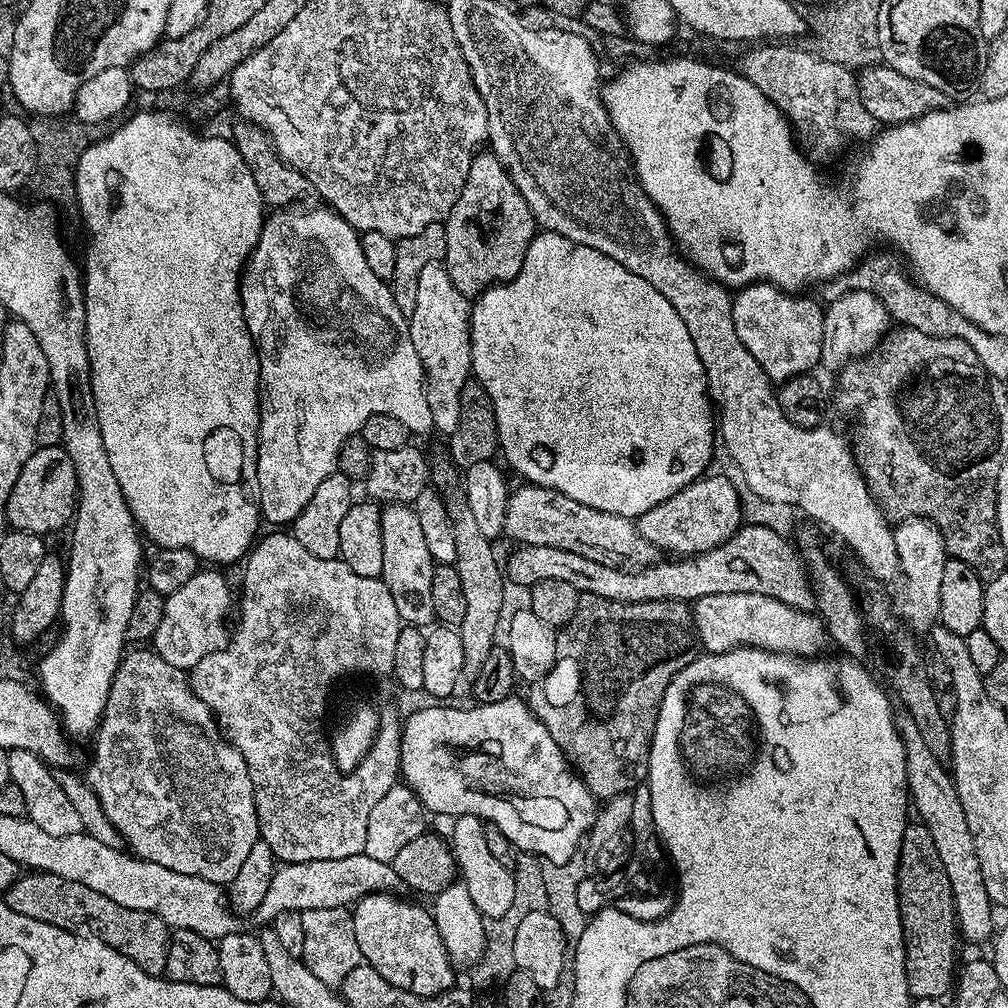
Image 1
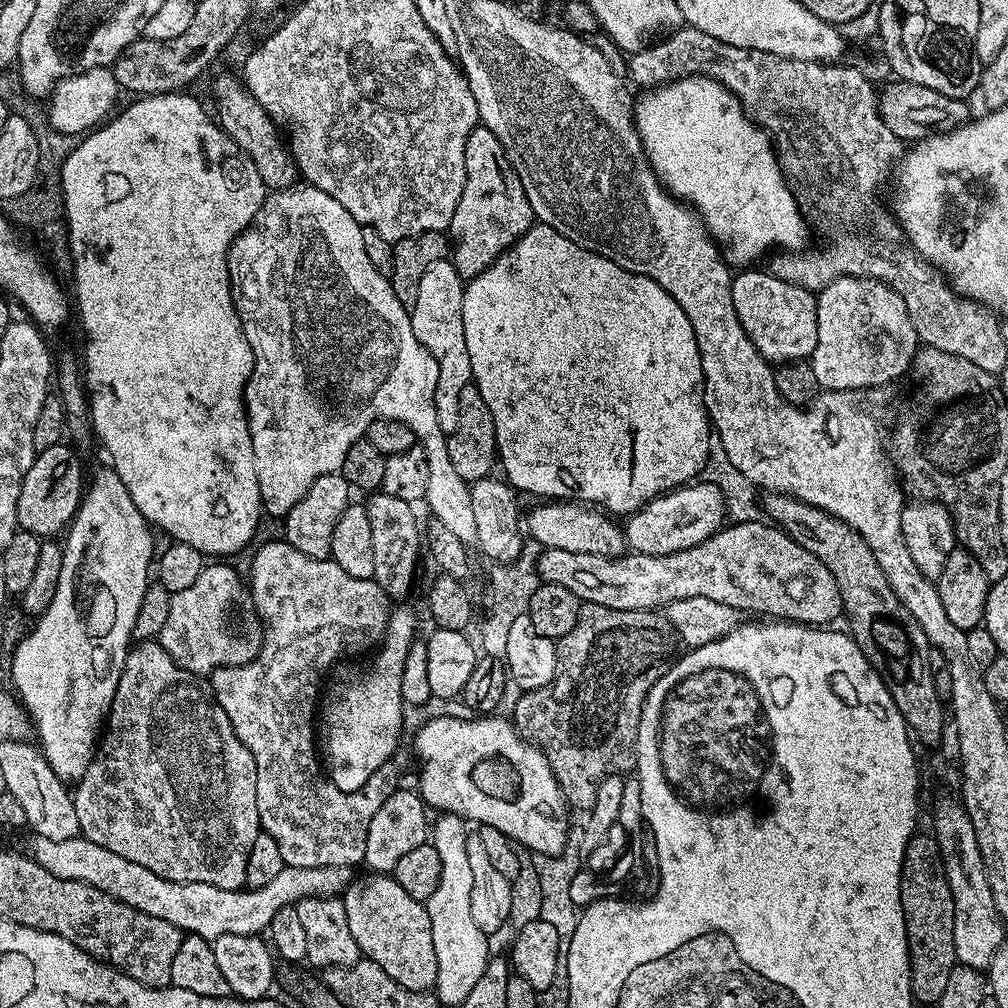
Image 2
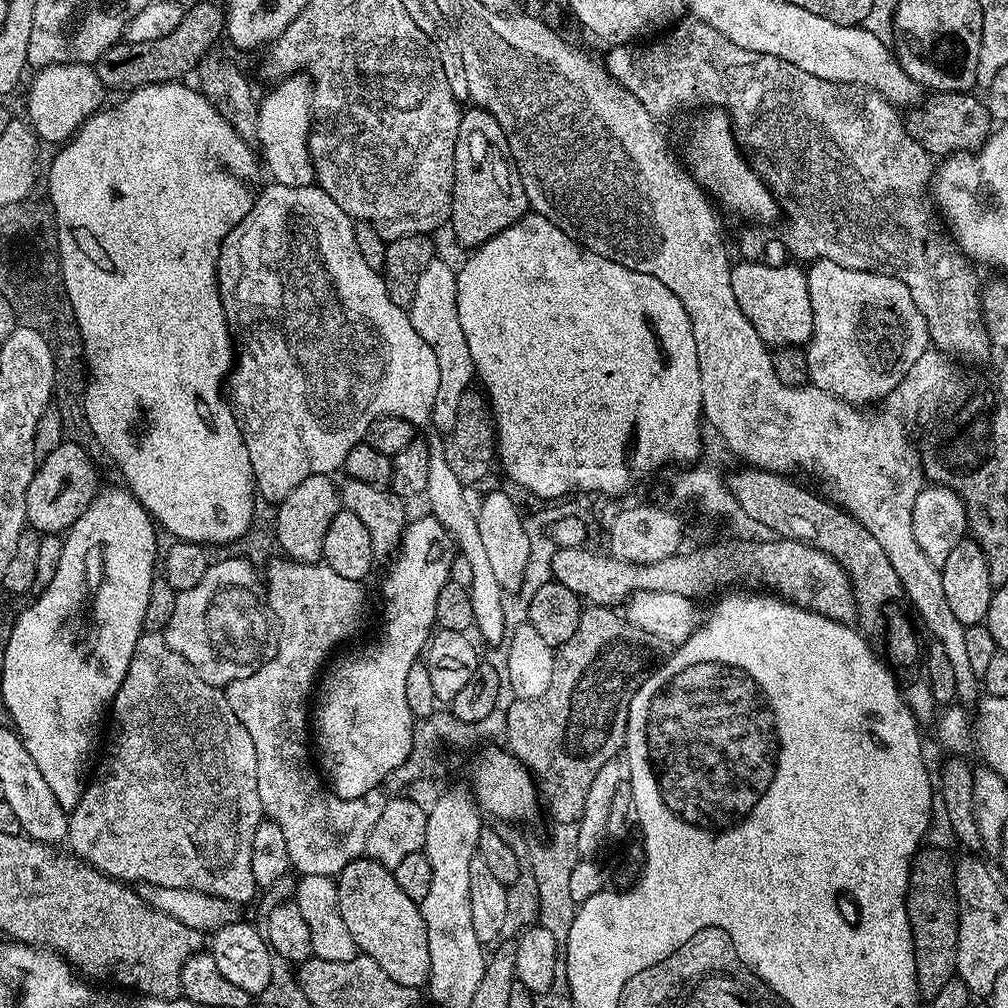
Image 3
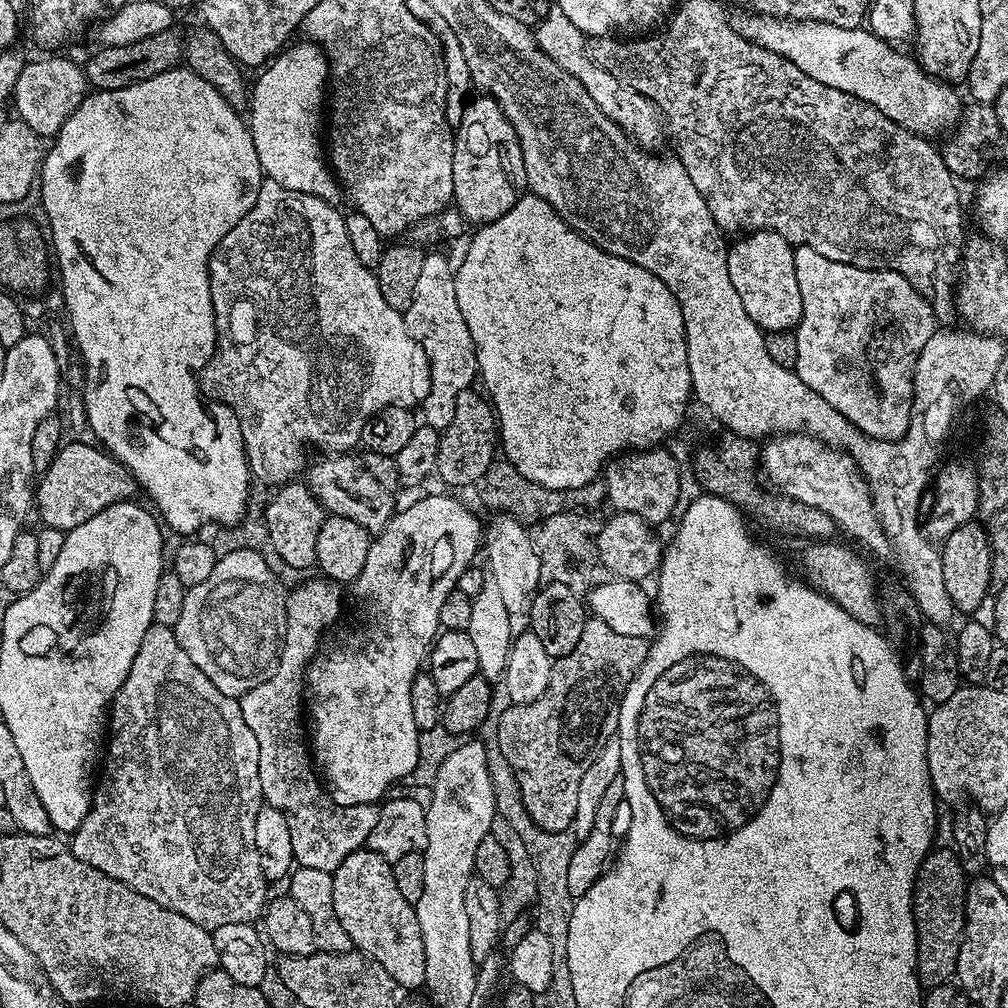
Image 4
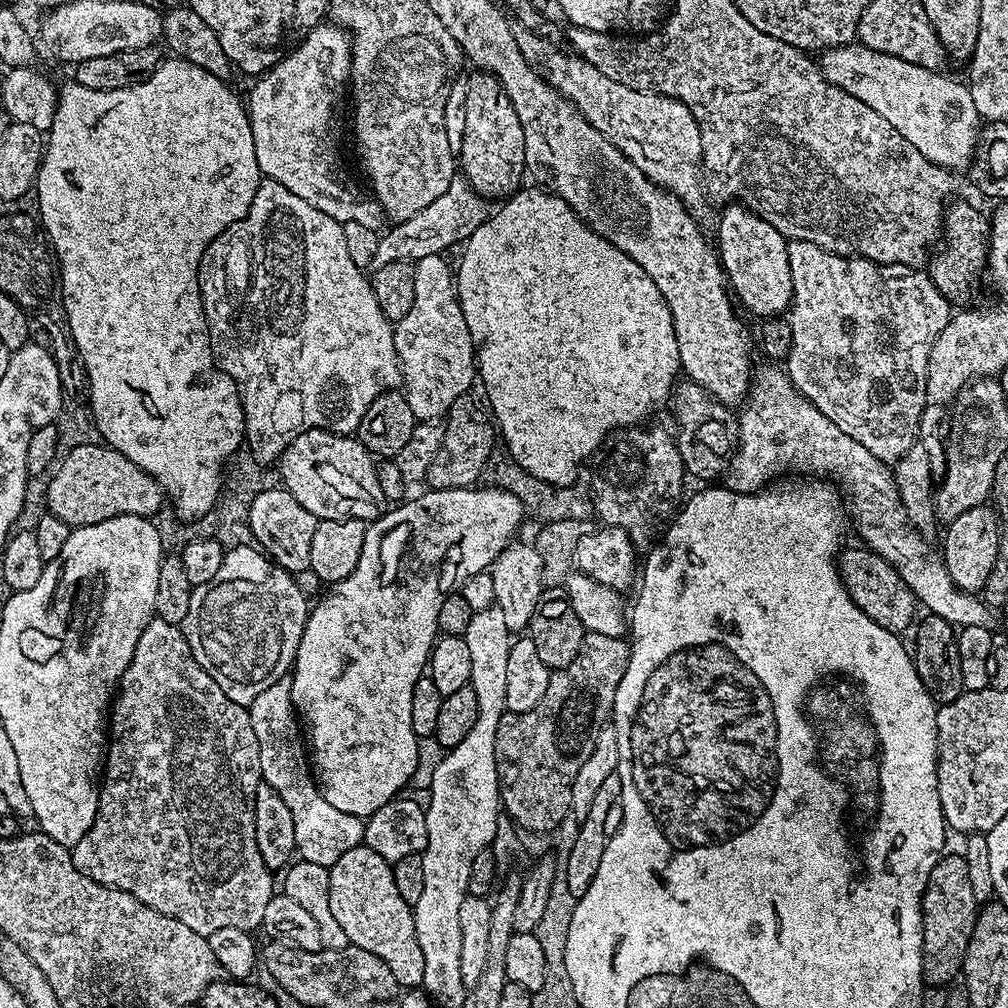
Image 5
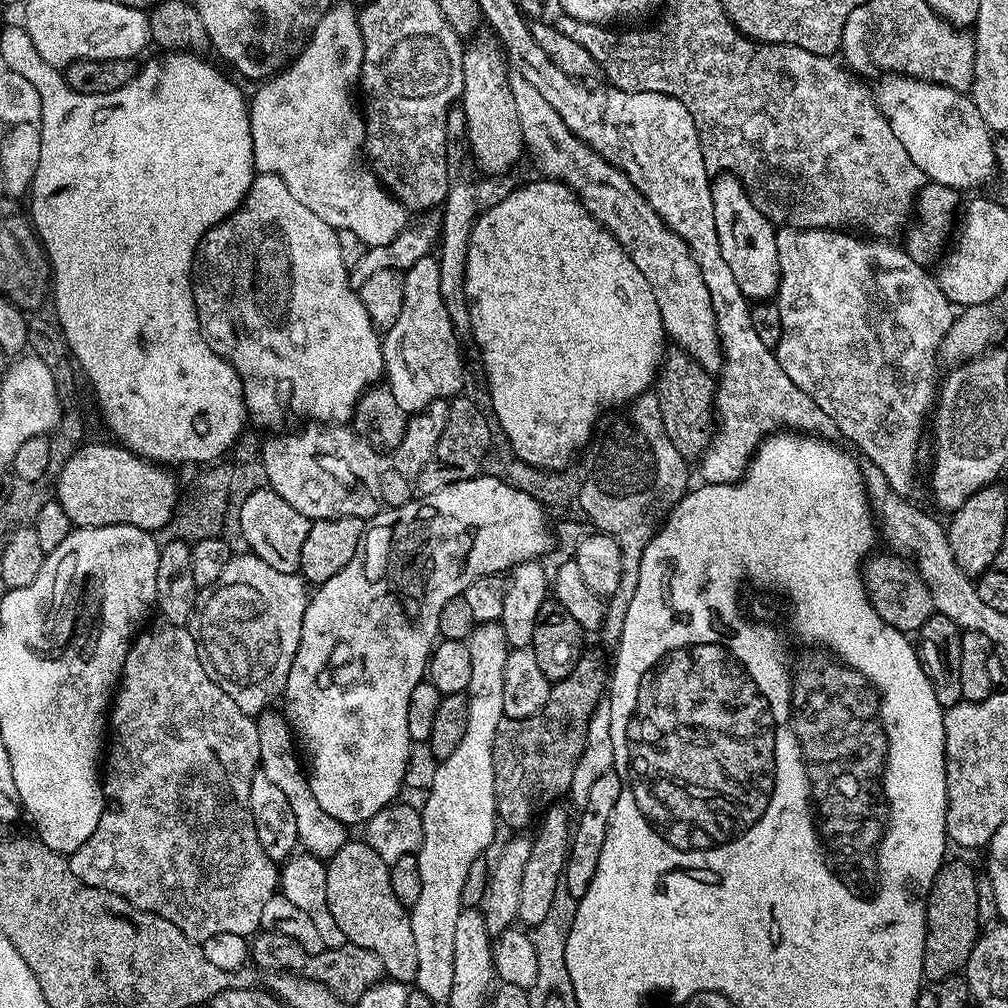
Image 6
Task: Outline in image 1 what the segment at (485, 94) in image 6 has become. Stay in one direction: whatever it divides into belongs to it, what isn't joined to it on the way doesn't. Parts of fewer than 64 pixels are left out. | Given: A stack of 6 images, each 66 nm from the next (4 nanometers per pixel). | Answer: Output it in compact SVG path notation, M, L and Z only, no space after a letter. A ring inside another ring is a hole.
M481 150L473 155L470 174L466 174L466 186L462 186L462 194L458 194L458 202L454 202L454 210L450 210L443 226L446 230L446 254L442 263L450 274L450 282L454 282L462 295L469 298L481 296L495 284L506 284L514 279L522 270L526 250L538 231L534 214L530 206L526 206L526 198L522 198L518 186L514 186L510 174L491 150Z

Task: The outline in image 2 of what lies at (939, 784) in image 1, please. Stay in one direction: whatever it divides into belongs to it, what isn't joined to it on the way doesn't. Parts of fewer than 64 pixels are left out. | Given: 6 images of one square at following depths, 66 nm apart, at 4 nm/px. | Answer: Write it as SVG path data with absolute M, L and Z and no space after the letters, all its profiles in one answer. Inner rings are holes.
M959 799L940 800L932 816L932 828L942 862L946 870L946 882L950 882L950 894L954 898L954 950L959 963L987 969L996 951L1006 943L1005 921L1001 920L990 890L988 867L978 846L976 831L971 825L967 810Z

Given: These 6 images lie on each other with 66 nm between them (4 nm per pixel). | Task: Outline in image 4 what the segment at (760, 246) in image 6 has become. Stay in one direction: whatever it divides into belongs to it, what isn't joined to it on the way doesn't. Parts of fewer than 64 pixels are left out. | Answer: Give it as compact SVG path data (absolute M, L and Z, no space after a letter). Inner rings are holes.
M752 230L749 236L733 243L728 250L728 269L730 282L734 282L734 290L738 290L738 298L742 298L742 306L746 314L750 314L761 332L791 332L802 318L802 290L798 290L798 278L794 270L794 248L782 234L767 230Z

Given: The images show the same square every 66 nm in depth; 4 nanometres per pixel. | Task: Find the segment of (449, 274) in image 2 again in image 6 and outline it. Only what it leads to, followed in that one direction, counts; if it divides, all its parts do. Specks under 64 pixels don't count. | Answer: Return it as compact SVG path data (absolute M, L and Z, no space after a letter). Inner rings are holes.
M435 255L419 258L414 266L404 272L404 301L402 314L398 314L398 322L386 329L382 336L384 345L384 376L386 387L394 394L398 406L409 414L423 412L430 402L448 400L461 391L464 384L464 356L460 353L460 340L456 328L452 325L450 314L446 310L446 302L442 298L441 275L439 262Z

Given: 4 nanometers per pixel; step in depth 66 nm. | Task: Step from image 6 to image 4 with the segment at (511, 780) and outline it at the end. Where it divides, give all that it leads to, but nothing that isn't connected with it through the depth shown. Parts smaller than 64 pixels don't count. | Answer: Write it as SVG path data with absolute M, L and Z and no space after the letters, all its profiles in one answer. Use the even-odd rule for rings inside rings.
M588 618L574 650L553 659L546 690L542 690L542 694L529 704L509 703L508 709L497 718L495 747L499 748L502 758L510 762L512 777L516 779L526 814L535 824L542 826L542 830L566 832L571 829L574 814L578 814L578 786L582 782L582 774L590 770L590 762L594 762L606 742L617 735L620 727L620 700L641 663L641 637L618 634L615 630L610 630L606 622Z

